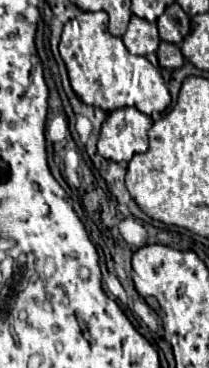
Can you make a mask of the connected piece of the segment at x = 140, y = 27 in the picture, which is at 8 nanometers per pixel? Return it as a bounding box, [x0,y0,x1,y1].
[123,16,161,56]

